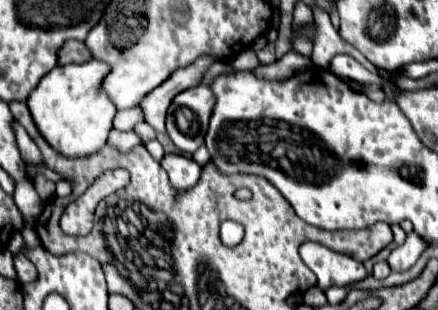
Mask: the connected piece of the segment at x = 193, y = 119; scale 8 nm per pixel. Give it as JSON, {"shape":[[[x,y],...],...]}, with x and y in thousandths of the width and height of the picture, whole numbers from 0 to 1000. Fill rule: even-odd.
{"shape":[[[466,274],[434,281],[397,313],[379,371],[379,423],[411,487],[443,494],[466,468],[489,332],[484,287]]]}

